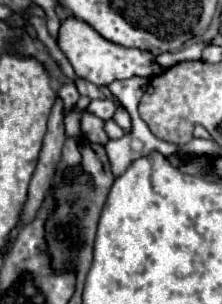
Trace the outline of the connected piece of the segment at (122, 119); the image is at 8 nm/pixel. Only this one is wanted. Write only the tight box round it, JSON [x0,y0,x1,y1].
[114,108,132,134]

